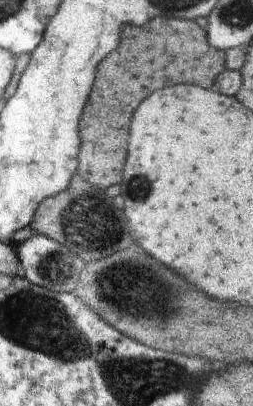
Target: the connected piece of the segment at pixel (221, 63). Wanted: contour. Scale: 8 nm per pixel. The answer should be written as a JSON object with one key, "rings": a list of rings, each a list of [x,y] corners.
{"rings":[[[156,18],[146,21],[140,27],[122,25],[118,47],[99,63],[92,91],[80,116],[82,143],[79,149],[77,172],[82,179],[96,187],[108,187],[112,183],[120,183],[124,159],[126,159],[130,117],[141,101],[160,88],[174,84],[194,84],[210,89],[215,77],[226,69],[225,58],[225,51],[216,50],[209,44],[207,30],[202,29],[195,20]]]}

